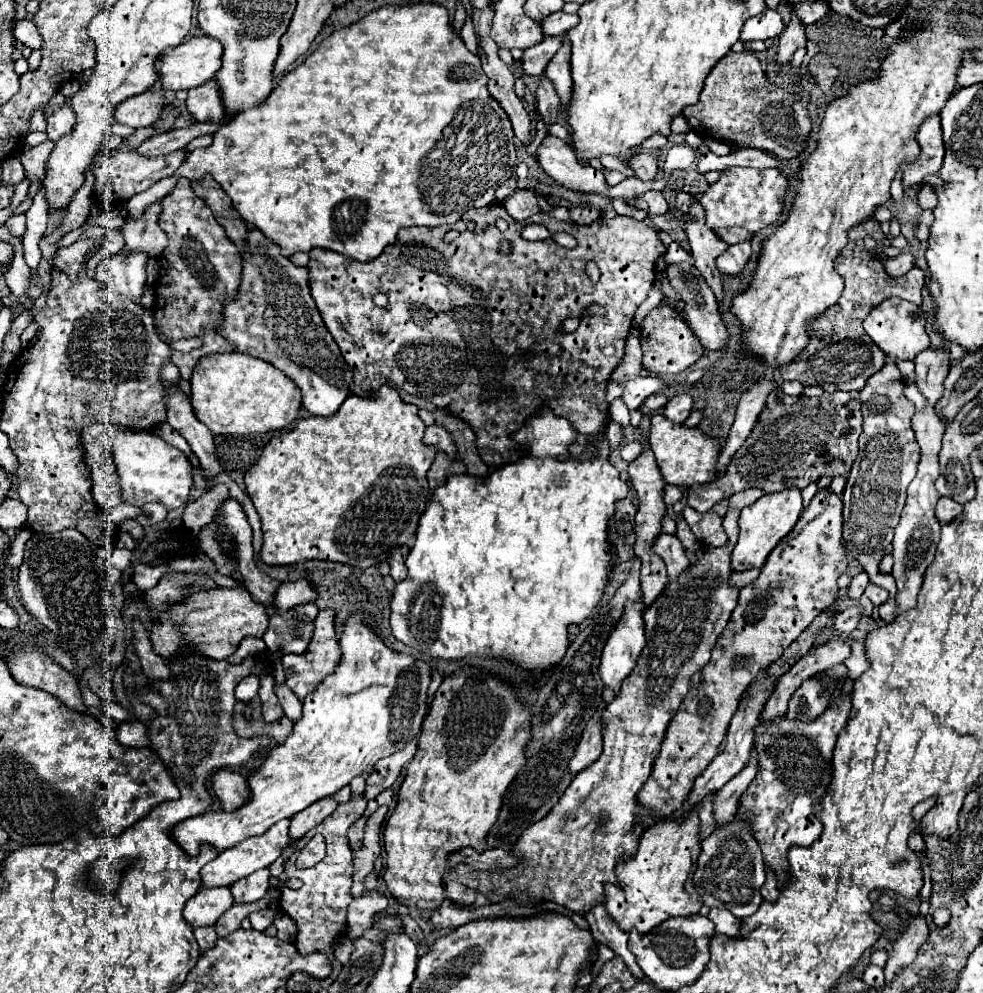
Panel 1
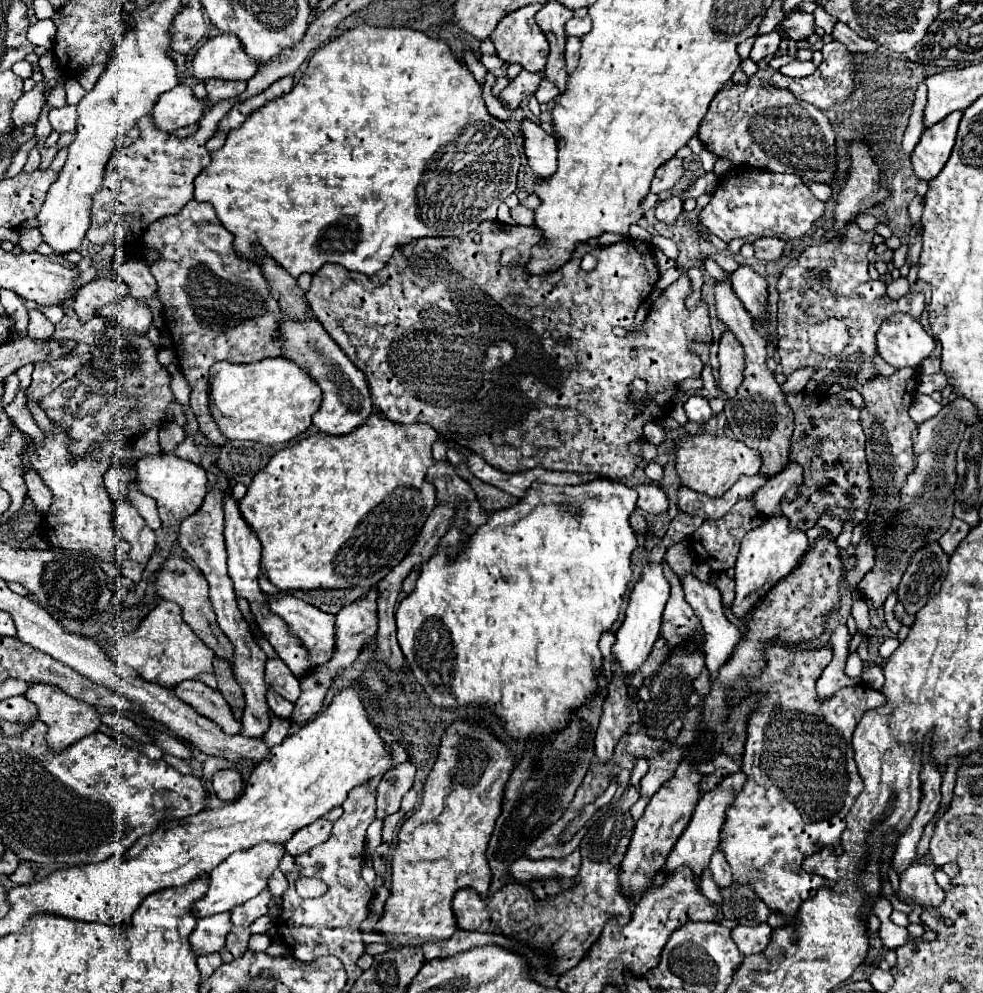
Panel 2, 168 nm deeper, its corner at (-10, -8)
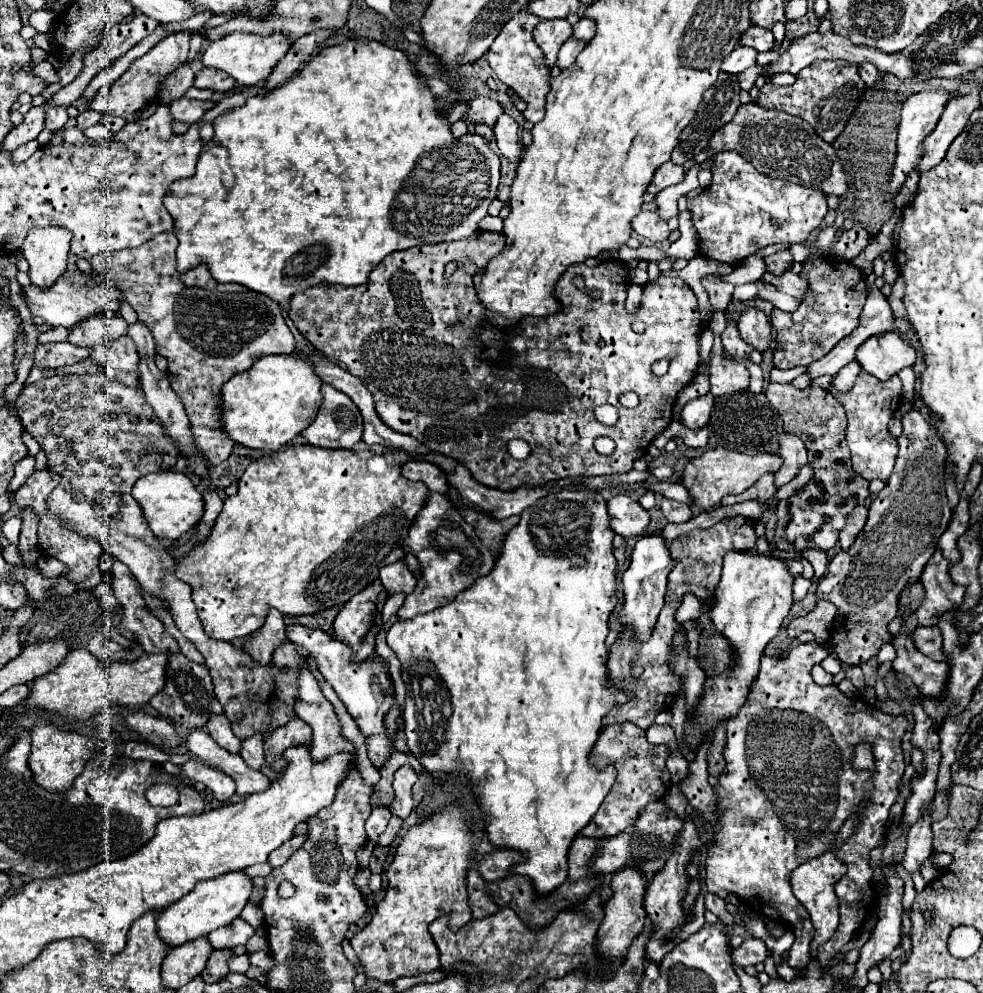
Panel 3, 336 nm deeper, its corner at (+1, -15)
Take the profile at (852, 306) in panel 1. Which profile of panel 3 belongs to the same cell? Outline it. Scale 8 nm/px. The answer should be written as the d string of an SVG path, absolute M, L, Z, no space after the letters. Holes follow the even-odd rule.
M816 260L804 262L802 278L810 282L800 308L792 314L774 310L770 322L776 330L776 342L780 348L774 352L774 366L780 370L794 366L808 366L816 358L826 356L842 338L858 328L858 316L866 300L866 282L862 272L850 262L840 260Z

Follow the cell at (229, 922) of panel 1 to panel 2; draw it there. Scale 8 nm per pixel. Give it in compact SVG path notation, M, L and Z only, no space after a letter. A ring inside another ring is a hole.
M243 929L241 933L231 931L231 933L227 935L225 947L219 951L221 959L227 963L227 961L233 961L235 957L243 955L243 951L247 951L247 943L245 943L245 941L249 941L249 935L251 935L251 933L249 933L247 929Z

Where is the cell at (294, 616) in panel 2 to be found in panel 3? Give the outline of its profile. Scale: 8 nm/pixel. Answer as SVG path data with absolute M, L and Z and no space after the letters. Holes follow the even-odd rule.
M286 626L286 632L292 642L304 646L310 652L310 656L318 664L320 674L332 684L338 698L346 706L348 714L354 718L354 722L358 724L360 732L366 738L368 758L370 758L372 766L380 770L392 754L392 742L390 742L390 738L386 734L386 726L384 726L384 716L388 714L388 710L394 704L394 688L392 688L390 672L388 672L388 668L390 668L388 660L384 660L380 656L372 656L368 660L354 662L352 650L346 644L330 638L328 634L324 634L320 630L308 630L304 626Z

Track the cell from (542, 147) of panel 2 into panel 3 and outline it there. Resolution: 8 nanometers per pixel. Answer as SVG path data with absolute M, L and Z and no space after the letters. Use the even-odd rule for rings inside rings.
M502 114L498 120L496 120L496 124L494 124L494 138L496 138L496 142L498 142L498 148L500 148L500 152L508 158L508 160L512 160L512 162L520 162L520 158L522 158L522 146L518 144L518 124L514 122L514 118L512 116L508 116L508 114Z

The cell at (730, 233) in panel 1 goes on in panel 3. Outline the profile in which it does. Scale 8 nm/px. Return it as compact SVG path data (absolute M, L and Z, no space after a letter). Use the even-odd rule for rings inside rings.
M784 250L784 252L776 252L772 256L766 256L766 266L768 272L772 272L774 276L782 276L786 270L792 268L792 252Z

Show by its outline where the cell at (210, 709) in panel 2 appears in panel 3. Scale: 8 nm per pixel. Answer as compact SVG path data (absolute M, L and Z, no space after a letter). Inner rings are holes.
M224 714L220 716L214 716L208 724L206 724L206 732L220 744L224 746L224 750L228 750L230 754L238 754L240 752L240 740L236 740L230 724L228 724L228 718Z

